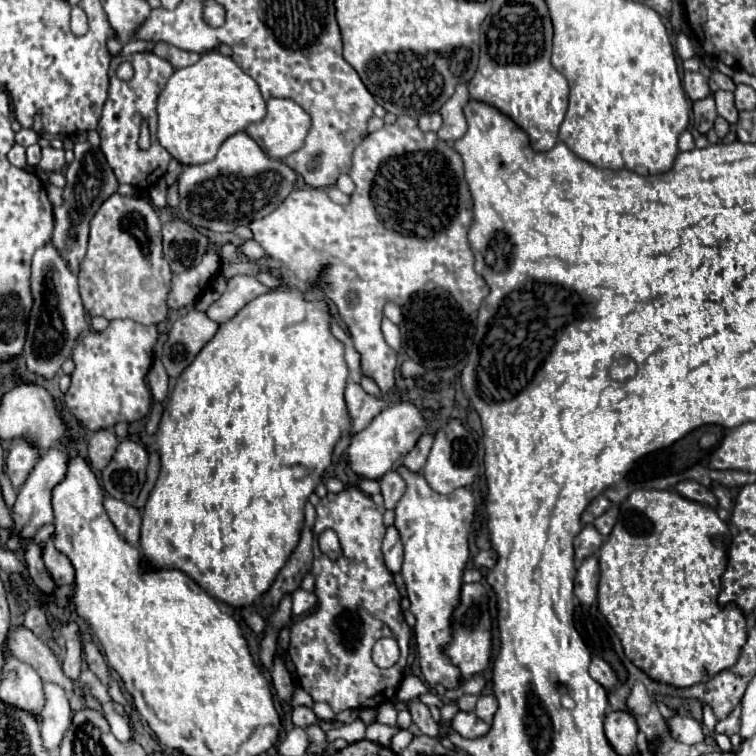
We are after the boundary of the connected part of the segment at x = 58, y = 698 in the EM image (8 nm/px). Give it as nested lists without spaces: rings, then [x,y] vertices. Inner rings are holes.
[[[54,683],[44,684],[44,694],[46,694],[46,706],[42,710],[42,740],[46,750],[58,748],[62,736],[72,724],[72,710],[68,706],[66,692]]]

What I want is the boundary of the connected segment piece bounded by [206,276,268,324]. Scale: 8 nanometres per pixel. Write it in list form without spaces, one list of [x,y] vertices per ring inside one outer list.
[[[234,276],[228,280],[226,292],[214,304],[210,304],[210,308],[206,310],[206,316],[210,320],[222,324],[222,322],[230,320],[250,300],[254,300],[256,296],[260,296],[264,292],[268,292],[268,288],[262,286],[254,276]]]

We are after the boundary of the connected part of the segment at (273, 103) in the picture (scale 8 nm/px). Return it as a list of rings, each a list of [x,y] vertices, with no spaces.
[[[270,98],[264,120],[250,124],[246,134],[274,160],[284,160],[288,154],[302,148],[310,116],[288,98]]]

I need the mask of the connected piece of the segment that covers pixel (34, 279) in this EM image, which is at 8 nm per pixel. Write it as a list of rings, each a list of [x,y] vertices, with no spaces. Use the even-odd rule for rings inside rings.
[[[52,242],[44,244],[34,252],[32,258],[32,276],[30,276],[30,290],[32,290],[32,310],[28,318],[28,332],[24,344],[24,358],[30,372],[42,374],[44,378],[52,378],[64,360],[70,356],[76,338],[82,330],[88,330],[82,300],[78,294],[78,276],[72,268],[58,256],[58,250]]]

